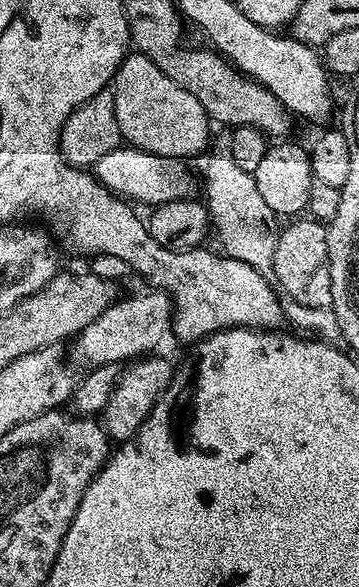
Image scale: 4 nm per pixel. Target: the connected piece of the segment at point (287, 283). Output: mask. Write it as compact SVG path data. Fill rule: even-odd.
M297 219L277 237L273 245L272 276L277 276L276 284L280 292L294 305L328 309L333 304L331 295L331 271L329 270L329 248L327 247L327 229L322 222L314 219Z

